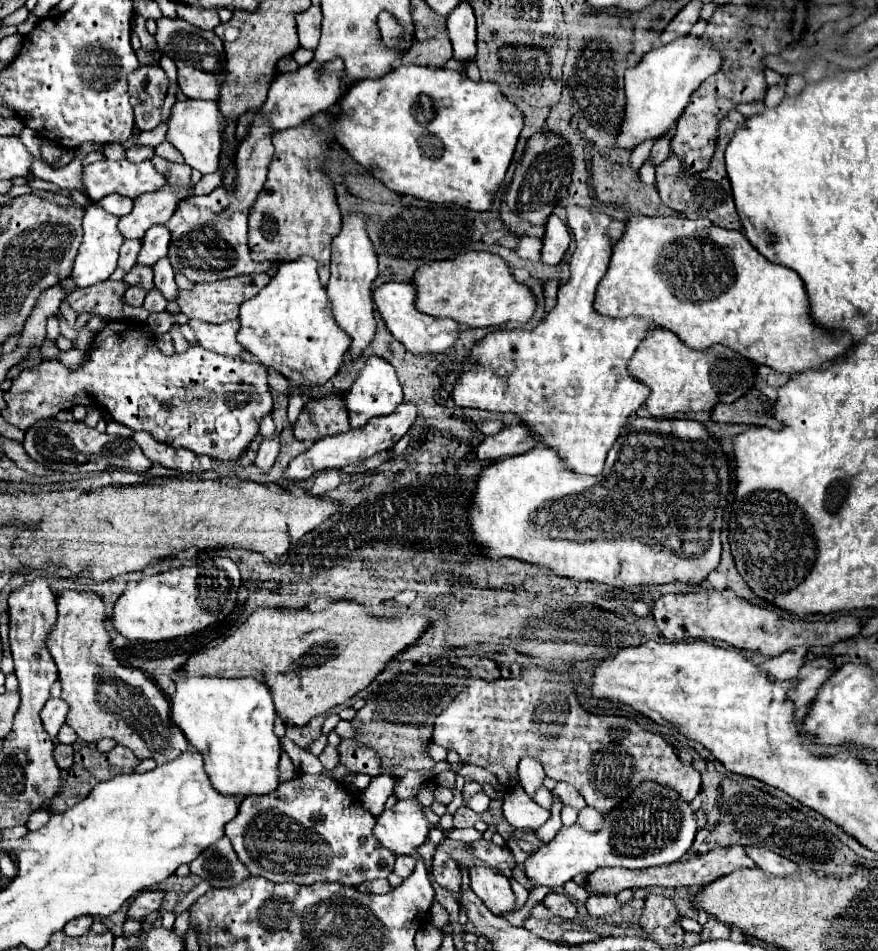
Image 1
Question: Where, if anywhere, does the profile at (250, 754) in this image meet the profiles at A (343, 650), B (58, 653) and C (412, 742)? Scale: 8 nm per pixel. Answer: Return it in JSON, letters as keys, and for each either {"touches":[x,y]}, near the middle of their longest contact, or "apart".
{"A":{"touches":[239,678]},"B":{"touches":[178,726]},"C":"apart"}

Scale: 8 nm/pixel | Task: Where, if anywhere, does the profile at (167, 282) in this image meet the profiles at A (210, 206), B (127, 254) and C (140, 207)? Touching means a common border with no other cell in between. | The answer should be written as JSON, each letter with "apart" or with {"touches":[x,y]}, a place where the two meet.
{"A":{"touches":[170,265]},"B":"apart","C":"apart"}

